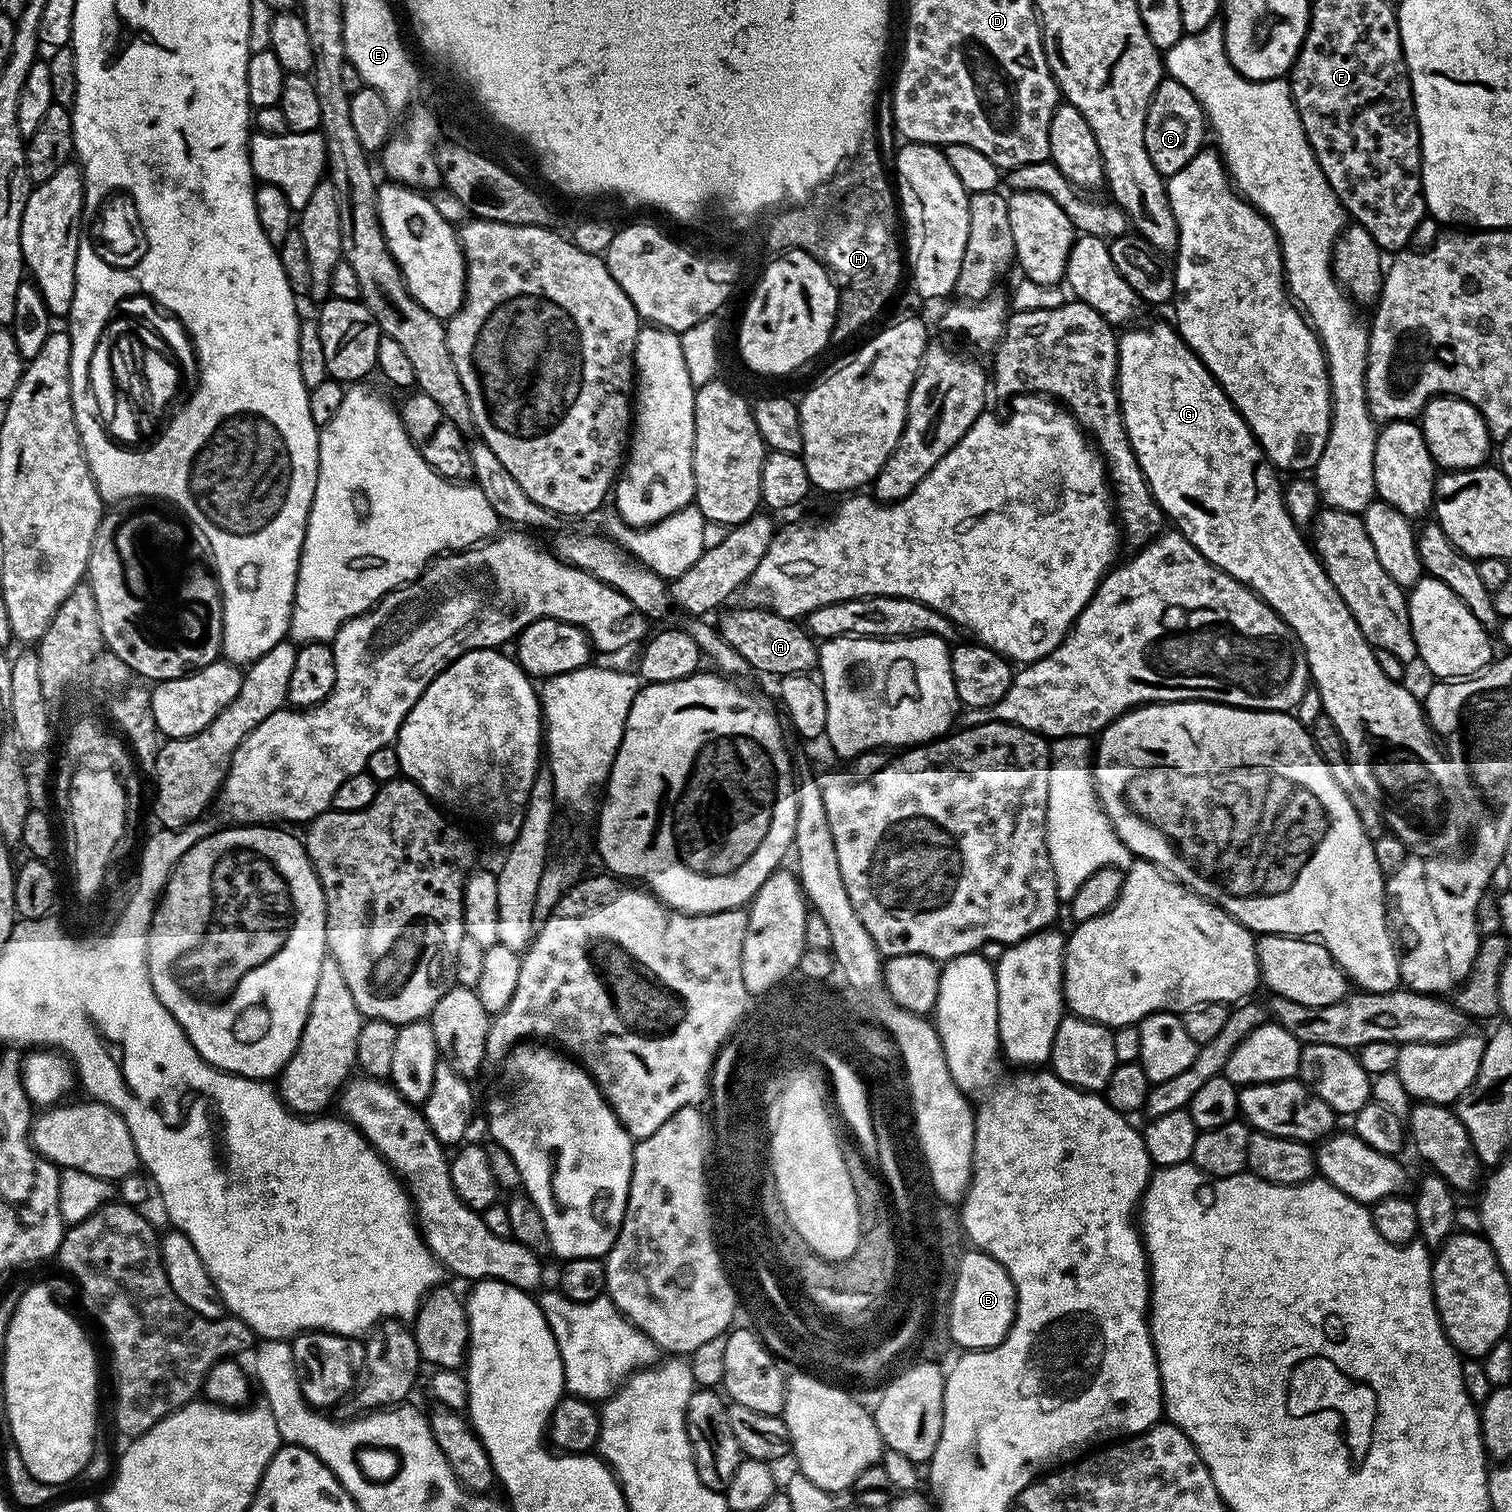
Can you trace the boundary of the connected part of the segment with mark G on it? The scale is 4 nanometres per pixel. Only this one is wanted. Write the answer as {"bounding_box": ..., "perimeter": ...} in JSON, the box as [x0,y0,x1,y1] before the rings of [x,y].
{"bounding_box":[1116,323,1464,854],"perimeter":[[[1171,323],[1152,324],[1149,328],[1136,327],[1129,327],[1119,333],[1116,387],[1120,393],[1122,422],[1126,426],[1126,434],[1130,438],[1130,446],[1134,450],[1134,458],[1138,458],[1138,466],[1146,478],[1148,488],[1152,491],[1152,496],[1155,498],[1157,506],[1161,508],[1165,517],[1171,523],[1172,520],[1176,523],[1173,525],[1215,568],[1221,568],[1227,576],[1232,576],[1240,584],[1252,589],[1295,632],[1296,640],[1303,646],[1304,657],[1308,660],[1308,675],[1311,683],[1319,690],[1320,697],[1324,703],[1324,715],[1330,717],[1334,722],[1334,726],[1338,726],[1338,734],[1342,734],[1344,749],[1348,752],[1348,765],[1354,774],[1354,779],[1358,781],[1358,786],[1362,786],[1362,790],[1366,790],[1366,794],[1370,794],[1370,798],[1374,803],[1380,805],[1381,809],[1387,813],[1387,831],[1397,835],[1406,848],[1416,854],[1448,854],[1459,849],[1456,847],[1459,846],[1460,839],[1464,836],[1464,800],[1460,797],[1459,786],[1456,785],[1456,772],[1452,769],[1451,762],[1440,753],[1439,746],[1435,744],[1437,741],[1434,739],[1432,729],[1428,727],[1428,721],[1418,696],[1416,700],[1415,694],[1410,689],[1403,688],[1405,685],[1401,681],[1391,680],[1386,678],[1386,674],[1382,674],[1382,666],[1378,666],[1376,653],[1372,645],[1362,634],[1358,622],[1354,622],[1346,602],[1342,602],[1338,590],[1330,582],[1319,556],[1310,547],[1305,533],[1304,536],[1300,533],[1303,531],[1293,520],[1292,515],[1288,512],[1288,507],[1284,505],[1284,488],[1282,487],[1282,480],[1280,484],[1279,478],[1276,477],[1279,476],[1277,469],[1273,468],[1268,457],[1260,449],[1256,436],[1242,418],[1240,411],[1233,406],[1228,395],[1220,389],[1219,382],[1208,373],[1208,367],[1188,347],[1187,342],[1182,339]]]}

